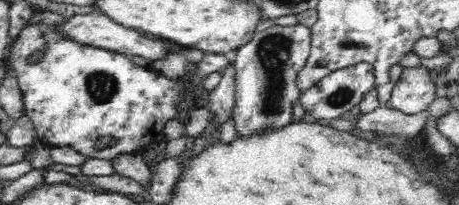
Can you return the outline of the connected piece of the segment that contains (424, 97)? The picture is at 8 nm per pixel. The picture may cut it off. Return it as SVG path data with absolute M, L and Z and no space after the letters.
M422 65L404 68L387 106L408 115L423 112L437 98L433 78L432 71Z

